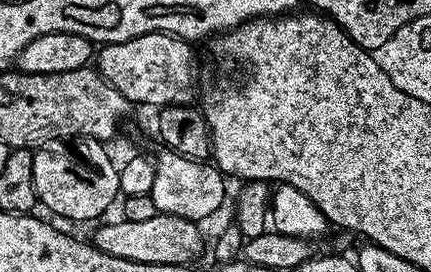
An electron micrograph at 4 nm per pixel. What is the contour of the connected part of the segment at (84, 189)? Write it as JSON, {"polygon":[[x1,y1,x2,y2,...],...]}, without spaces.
{"polygon":[[43,145,34,151,32,175,34,188,38,194,38,203,46,206,54,215,62,219,75,219,82,223,85,219,101,220,106,210,119,198,118,167,110,160,110,155,105,151,105,146,98,145,94,151,94,167,77,159,70,151,65,151,65,146,58,145,53,151,53,146]]}

